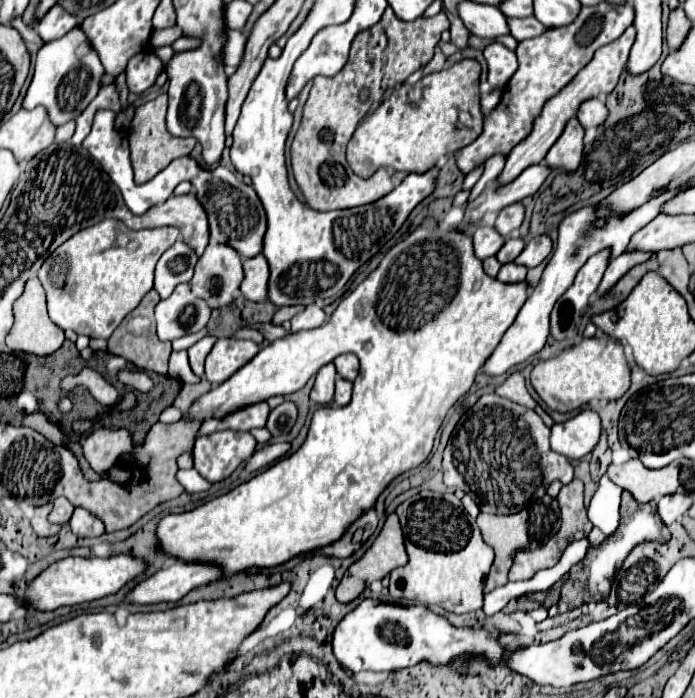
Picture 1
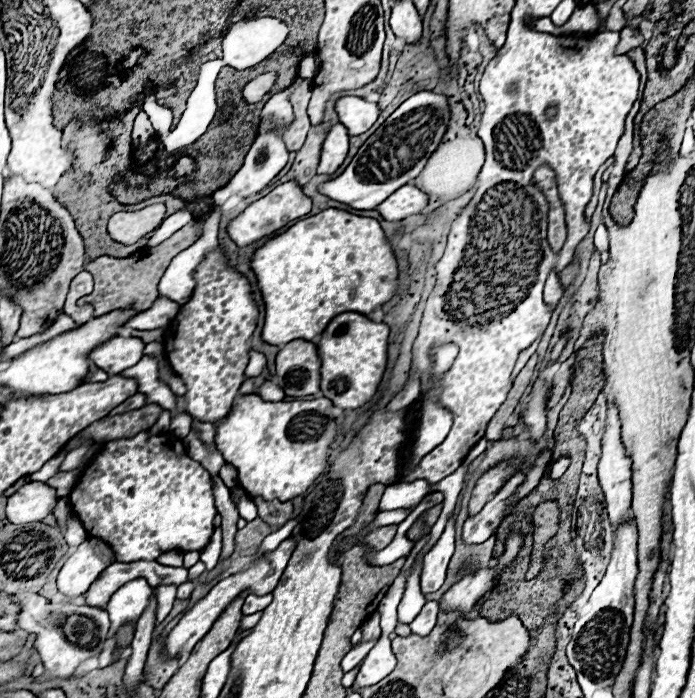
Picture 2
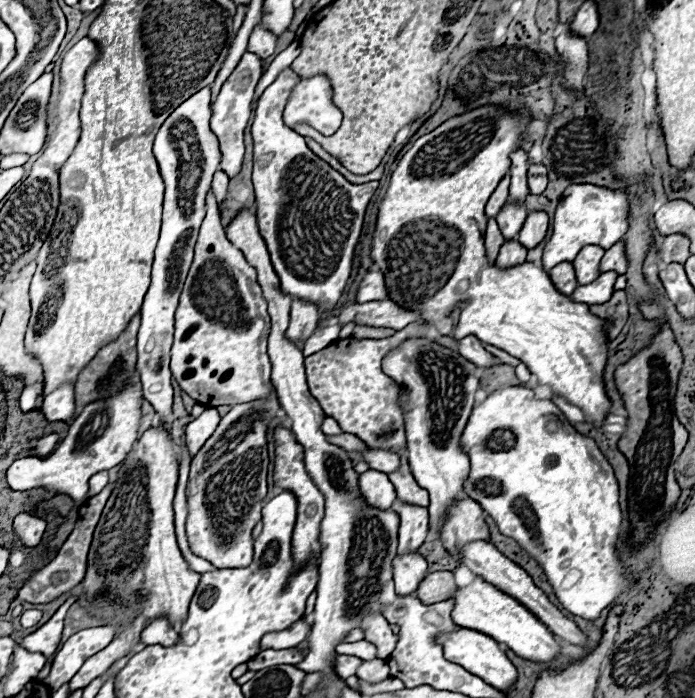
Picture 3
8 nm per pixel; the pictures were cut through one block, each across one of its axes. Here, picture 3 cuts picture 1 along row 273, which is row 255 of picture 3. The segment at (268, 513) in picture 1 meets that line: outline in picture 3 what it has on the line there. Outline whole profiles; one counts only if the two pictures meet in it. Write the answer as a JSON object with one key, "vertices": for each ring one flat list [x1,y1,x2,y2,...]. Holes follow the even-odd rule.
{"vertices":[[484,104,466,114,448,118,436,130,420,136,392,172,390,188,378,212,372,258,384,272,390,300,408,310,420,310,422,320,436,326,440,334,452,334,458,340,474,334,482,342,506,350,510,356,522,360,542,386,550,386,554,396,584,410,586,424,602,428,602,422,612,408,602,378,610,344,606,338,608,330,604,318,594,316,588,304,574,302,560,294,550,276,532,262,524,262,522,266,506,272,498,272,496,266,486,266,486,202,498,182,510,172,510,154,522,148,522,134,526,132,530,120,532,112,528,110,510,112,498,104],[458,302,464,302,464,306,460,306,460,322,452,326,448,314]]}

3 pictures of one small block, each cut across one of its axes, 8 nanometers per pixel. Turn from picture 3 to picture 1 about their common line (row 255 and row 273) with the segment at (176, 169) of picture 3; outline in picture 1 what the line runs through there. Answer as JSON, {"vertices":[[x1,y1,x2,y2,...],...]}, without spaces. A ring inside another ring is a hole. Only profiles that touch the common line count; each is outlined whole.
{"vertices":[[176,240,176,244,162,254,154,280,154,290,158,290,160,298,168,298,178,284,192,280,196,260,196,252,182,240]]}

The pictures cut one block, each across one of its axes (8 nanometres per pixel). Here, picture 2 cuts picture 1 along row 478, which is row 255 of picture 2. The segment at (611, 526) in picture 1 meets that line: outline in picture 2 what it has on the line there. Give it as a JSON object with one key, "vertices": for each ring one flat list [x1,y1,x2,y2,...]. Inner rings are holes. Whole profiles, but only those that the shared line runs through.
{"vertices":[[600,224,596,234,594,234,594,246,602,254,602,262,608,262,608,258,610,258,610,252,608,252,608,230,604,224]]}

